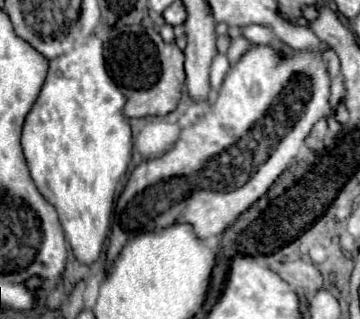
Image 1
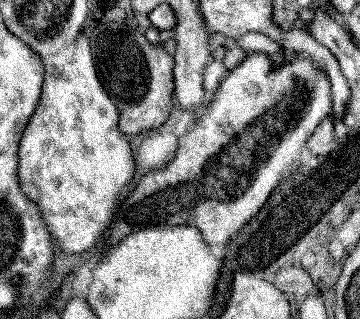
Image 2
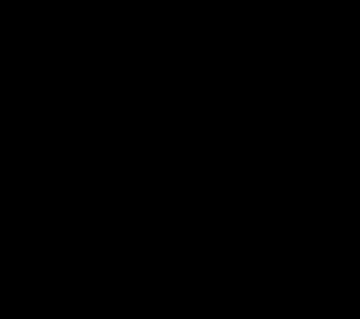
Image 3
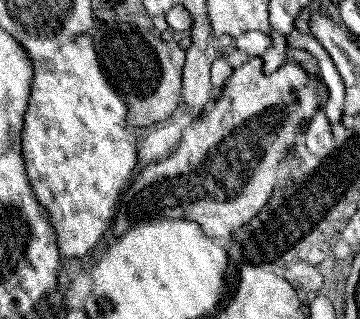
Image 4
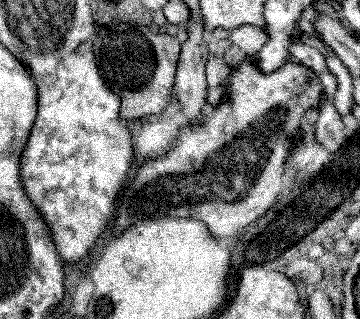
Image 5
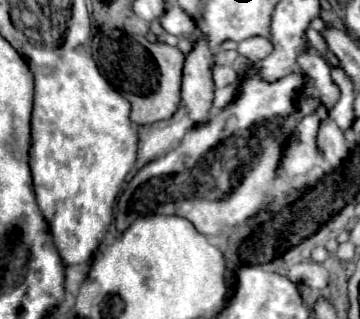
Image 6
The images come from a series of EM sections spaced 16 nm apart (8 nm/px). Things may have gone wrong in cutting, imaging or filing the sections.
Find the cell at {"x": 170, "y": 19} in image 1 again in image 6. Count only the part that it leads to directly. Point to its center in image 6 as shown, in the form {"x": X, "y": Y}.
{"x": 177, "y": 22}

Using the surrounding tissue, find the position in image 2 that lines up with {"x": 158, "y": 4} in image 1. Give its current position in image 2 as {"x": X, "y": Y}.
{"x": 142, "y": 5}

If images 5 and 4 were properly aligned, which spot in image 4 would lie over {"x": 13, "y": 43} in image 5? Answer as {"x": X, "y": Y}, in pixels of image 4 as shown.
{"x": 13, "y": 27}

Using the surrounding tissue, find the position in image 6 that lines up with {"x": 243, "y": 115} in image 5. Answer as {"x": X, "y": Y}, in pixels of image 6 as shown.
{"x": 245, "y": 114}

